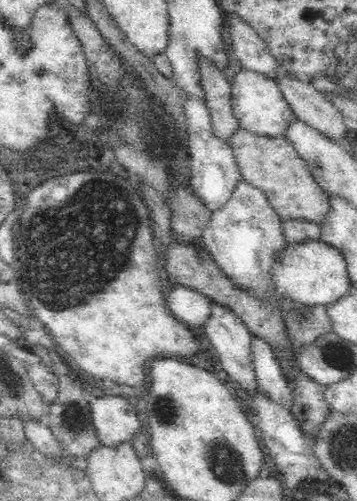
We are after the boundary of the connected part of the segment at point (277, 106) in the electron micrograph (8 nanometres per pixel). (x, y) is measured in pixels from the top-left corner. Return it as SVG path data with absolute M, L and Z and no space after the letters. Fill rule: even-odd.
M250 69L240 71L234 77L234 81L230 83L230 105L232 105L234 117L238 119L242 129L248 129L248 131L252 131L256 135L270 135L270 137L280 135L280 137L284 137L288 125L296 119L292 107L284 99L284 95L278 89L276 81L262 75L262 73L250 71Z

